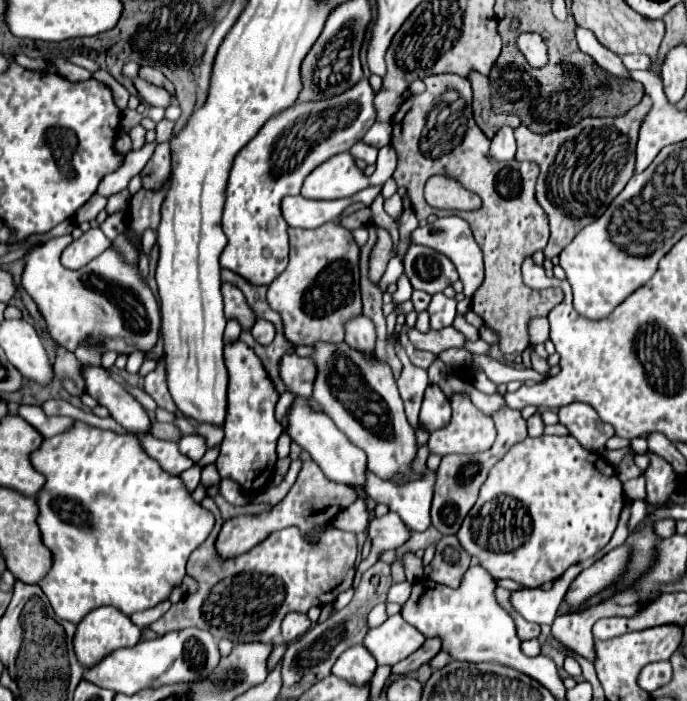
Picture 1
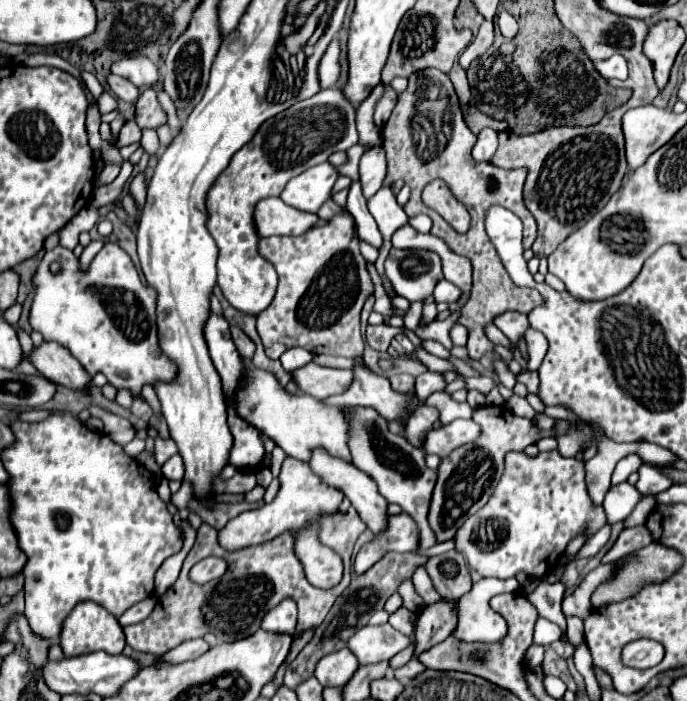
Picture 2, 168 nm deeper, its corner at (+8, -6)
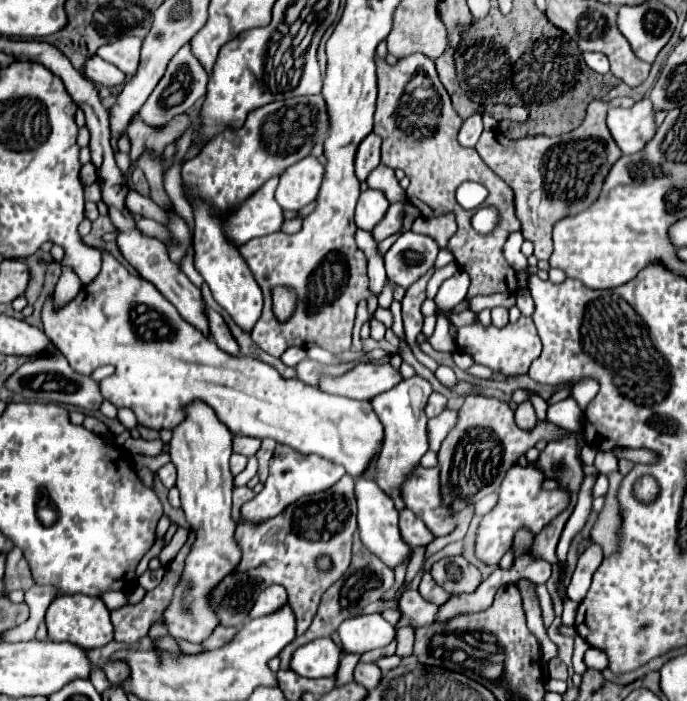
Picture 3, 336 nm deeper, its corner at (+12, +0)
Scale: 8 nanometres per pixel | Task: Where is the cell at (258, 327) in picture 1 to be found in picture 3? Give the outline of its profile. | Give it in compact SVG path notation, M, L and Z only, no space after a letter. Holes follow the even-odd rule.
M204 308L204 312L208 318L208 326L210 326L210 338L214 338L218 348L228 354L240 354L240 348L238 348L236 340L232 338L232 334L228 332L224 318L218 312L214 312L212 308Z

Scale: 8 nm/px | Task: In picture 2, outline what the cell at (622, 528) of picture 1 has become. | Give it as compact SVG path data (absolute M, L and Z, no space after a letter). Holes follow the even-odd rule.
M542 580L538 584L538 588L532 590L532 592L526 592L524 598L528 598L536 606L540 616L544 616L544 618L552 620L554 624L558 624L563 631L561 640L565 642L568 640L566 618L564 618L564 614L560 610L560 604L562 604L562 598L564 598L564 590L566 590L566 584L562 584L562 582L550 584L550 582Z

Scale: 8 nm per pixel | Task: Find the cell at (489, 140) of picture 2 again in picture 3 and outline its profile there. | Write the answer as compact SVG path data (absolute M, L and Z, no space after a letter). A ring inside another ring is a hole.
M476 112L462 122L462 128L458 132L458 142L466 148L472 148L476 146L476 140L480 138L480 134L482 134L482 116Z

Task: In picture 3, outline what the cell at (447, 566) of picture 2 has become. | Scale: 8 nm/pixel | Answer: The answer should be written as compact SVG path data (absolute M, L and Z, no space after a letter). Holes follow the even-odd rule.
M448 556L436 562L430 570L436 584L440 584L450 594L472 594L480 582L480 570L470 564L464 556Z

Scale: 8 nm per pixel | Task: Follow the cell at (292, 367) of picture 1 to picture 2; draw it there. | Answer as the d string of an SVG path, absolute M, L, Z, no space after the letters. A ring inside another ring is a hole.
M308 362L306 366L298 368L292 372L292 380L298 384L298 390L324 400L334 394L342 394L348 390L352 382L352 372L350 370L336 370L336 368L324 368L314 362Z

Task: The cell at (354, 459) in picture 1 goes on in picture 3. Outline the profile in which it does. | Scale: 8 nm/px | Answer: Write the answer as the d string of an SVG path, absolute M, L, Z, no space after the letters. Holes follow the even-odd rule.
M368 480L368 482L360 482L360 488L356 488L356 500L358 500L358 532L360 532L362 544L392 570L404 562L410 562L412 548L400 536L398 512L392 500L388 500L388 494L380 492L374 480Z

